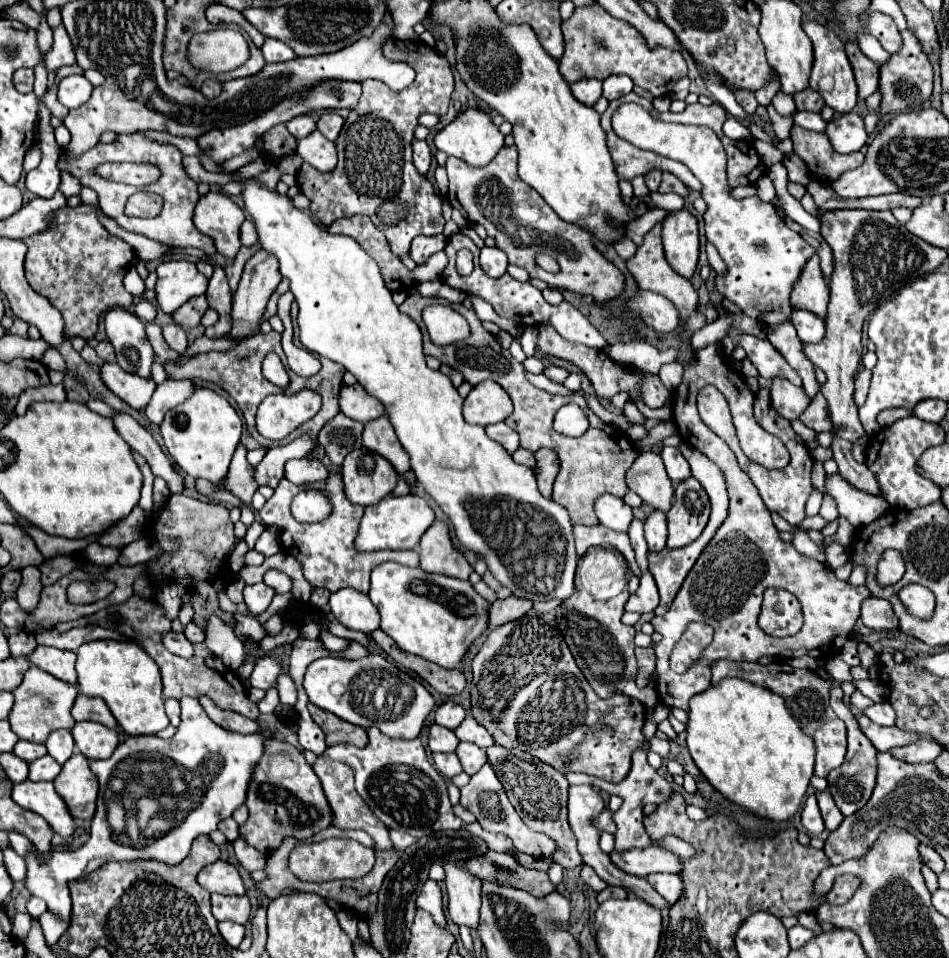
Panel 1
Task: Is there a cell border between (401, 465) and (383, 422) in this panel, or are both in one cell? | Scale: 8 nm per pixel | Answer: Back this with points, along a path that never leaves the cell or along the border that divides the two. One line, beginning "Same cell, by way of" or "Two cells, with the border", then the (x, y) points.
Same cell, by way of (383, 444)

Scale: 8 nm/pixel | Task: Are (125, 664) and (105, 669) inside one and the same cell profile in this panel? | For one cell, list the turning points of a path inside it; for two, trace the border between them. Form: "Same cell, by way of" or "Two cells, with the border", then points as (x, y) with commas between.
Same cell, by way of (116, 669)

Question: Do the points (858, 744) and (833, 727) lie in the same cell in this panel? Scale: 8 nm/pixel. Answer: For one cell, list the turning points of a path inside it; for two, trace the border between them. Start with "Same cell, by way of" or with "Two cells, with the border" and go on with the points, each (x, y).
Two cells, with the border (826, 778), (835, 768), (840, 768), (843, 765), (848, 748), (845, 723), (835, 714), (830, 705), (830, 689), (834, 683)

